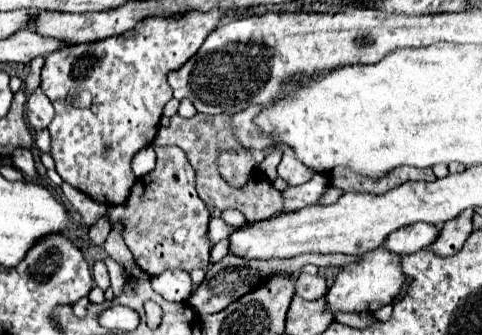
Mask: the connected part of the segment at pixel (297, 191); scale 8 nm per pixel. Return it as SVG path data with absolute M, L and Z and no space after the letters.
M314 174L312 180L306 182L304 186L286 186L286 190L282 190L284 204L282 204L282 210L278 214L300 210L304 206L316 204L320 194L324 194L324 190L326 190L324 174Z

